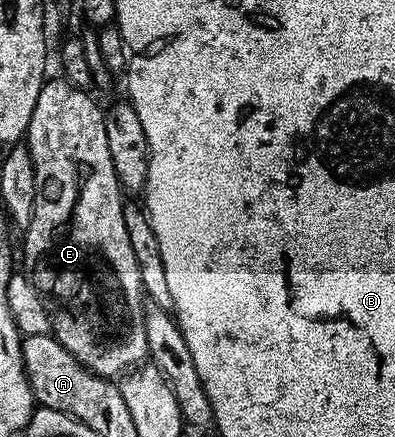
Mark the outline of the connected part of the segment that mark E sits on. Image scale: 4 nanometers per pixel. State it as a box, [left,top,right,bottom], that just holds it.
[23,77,148,359]

